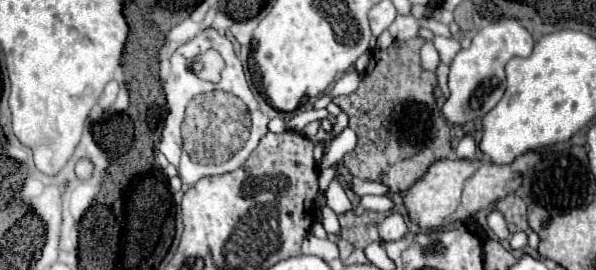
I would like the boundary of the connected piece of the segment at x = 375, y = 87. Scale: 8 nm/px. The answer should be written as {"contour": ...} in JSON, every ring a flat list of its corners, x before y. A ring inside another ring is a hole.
{"contour":[[411,39,393,43,385,51,373,51,359,89,347,97,333,99,347,111,349,127,359,137,357,147,343,157,343,165,353,177,381,181,389,187,389,195,405,193,441,153,451,153,449,127,433,99,435,75,421,73,421,43,423,39]]}

